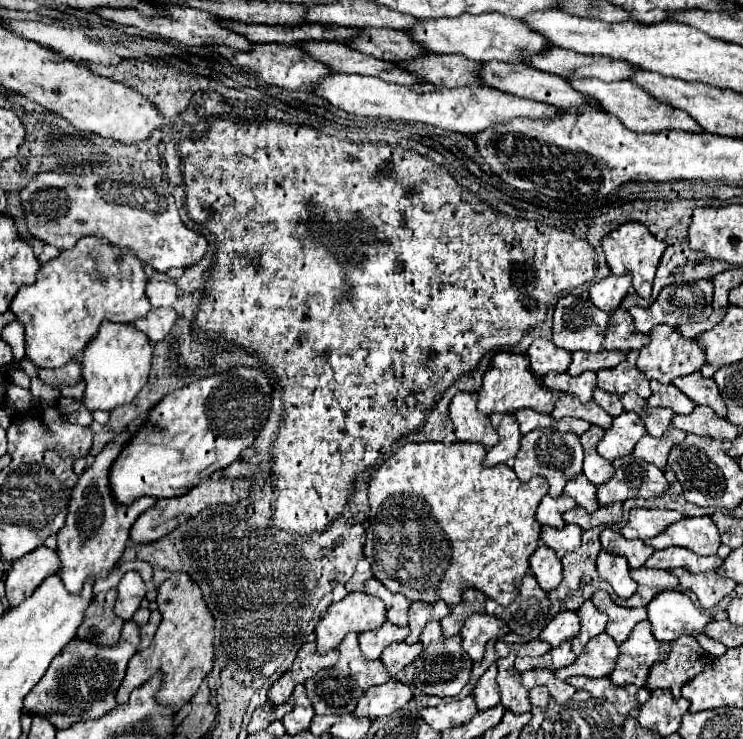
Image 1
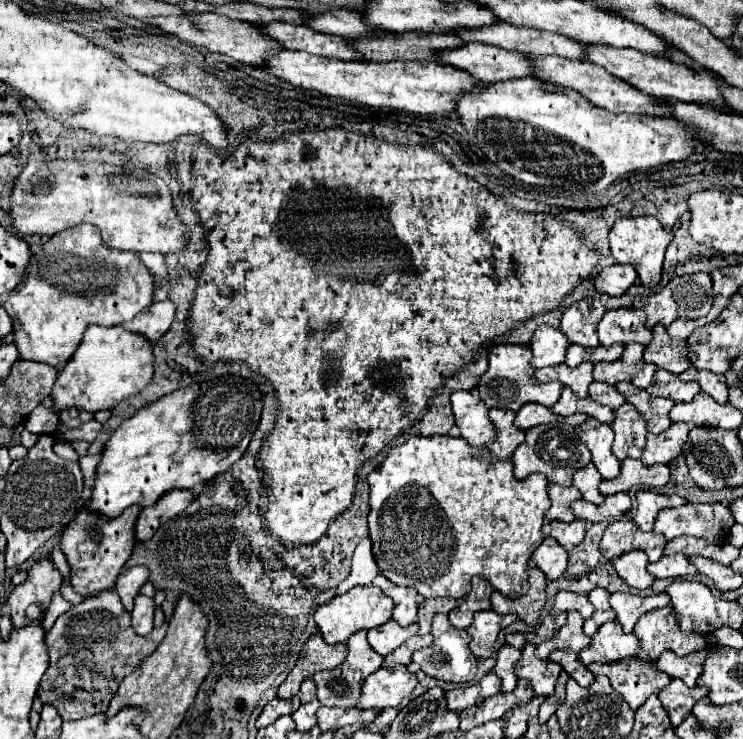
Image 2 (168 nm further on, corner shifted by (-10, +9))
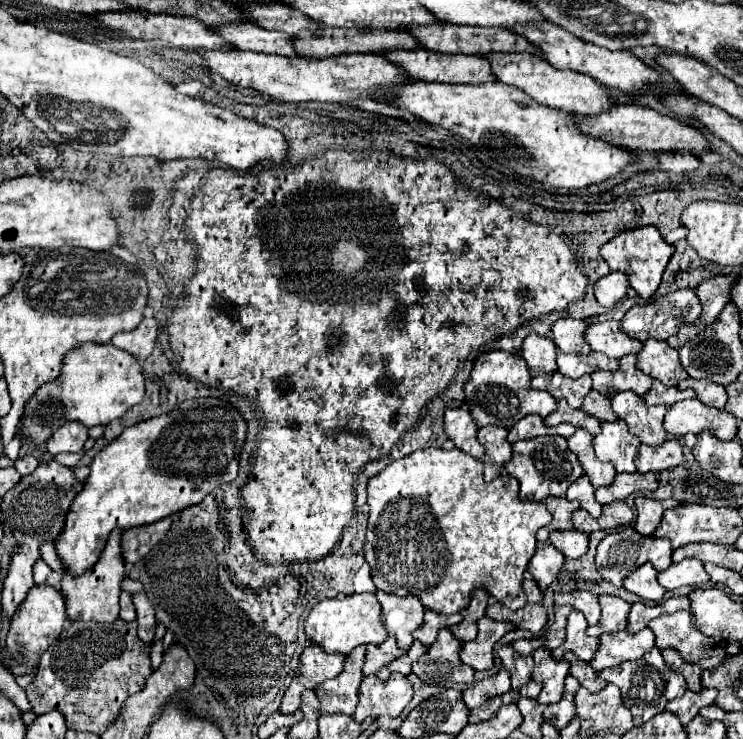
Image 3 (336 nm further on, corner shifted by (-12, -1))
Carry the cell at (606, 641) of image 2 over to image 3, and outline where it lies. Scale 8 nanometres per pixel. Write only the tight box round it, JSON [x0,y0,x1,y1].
[590,629,654,671]

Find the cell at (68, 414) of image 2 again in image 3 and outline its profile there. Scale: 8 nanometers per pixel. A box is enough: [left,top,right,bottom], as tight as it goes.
[46,423,88,455]

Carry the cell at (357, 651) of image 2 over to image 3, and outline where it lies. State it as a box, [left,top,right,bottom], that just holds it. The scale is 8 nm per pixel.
[318,645,366,715]

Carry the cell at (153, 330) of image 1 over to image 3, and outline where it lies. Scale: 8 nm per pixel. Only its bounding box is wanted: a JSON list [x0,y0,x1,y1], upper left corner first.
[110,317,158,361]

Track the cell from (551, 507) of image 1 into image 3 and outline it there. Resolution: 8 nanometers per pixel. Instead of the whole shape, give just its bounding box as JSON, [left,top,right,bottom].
[546,497,580,529]

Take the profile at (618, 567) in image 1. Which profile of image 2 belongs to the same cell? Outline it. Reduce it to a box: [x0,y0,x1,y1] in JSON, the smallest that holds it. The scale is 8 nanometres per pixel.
[614,551,654,591]

